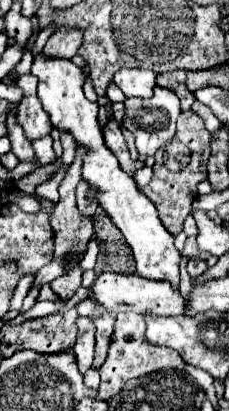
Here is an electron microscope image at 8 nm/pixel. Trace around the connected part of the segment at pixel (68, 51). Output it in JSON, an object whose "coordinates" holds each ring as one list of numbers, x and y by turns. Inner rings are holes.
{"coordinates":[[58,29,46,43,42,55,56,59,72,59,82,43,82,31,78,29]]}

